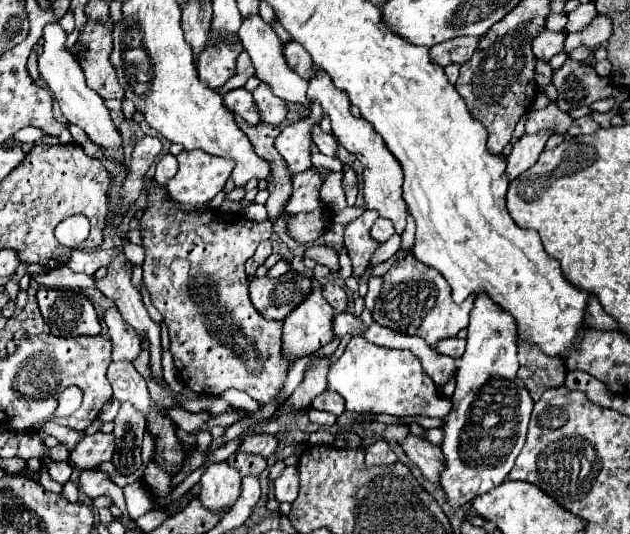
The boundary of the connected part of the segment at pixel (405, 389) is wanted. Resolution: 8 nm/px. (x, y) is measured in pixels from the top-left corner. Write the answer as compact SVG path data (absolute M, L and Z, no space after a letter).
M356 336L348 342L340 360L328 372L328 388L346 400L346 410L356 414L392 414L392 416L432 416L444 418L452 404L438 396L438 388L424 372L420 360L410 350L392 350L370 344Z

